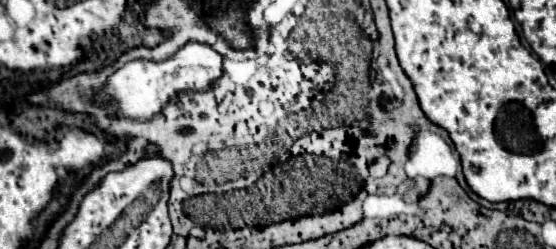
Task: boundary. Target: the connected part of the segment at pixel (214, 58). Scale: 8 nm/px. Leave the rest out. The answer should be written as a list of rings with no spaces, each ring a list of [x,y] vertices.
[[[189,40],[183,48],[179,48],[173,56],[163,62],[153,60],[131,60],[115,74],[111,74],[105,84],[91,94],[91,102],[95,106],[113,110],[115,118],[131,118],[137,122],[147,122],[163,112],[165,104],[181,92],[209,92],[215,80],[223,74],[223,56],[215,52],[209,44],[201,44]]]

